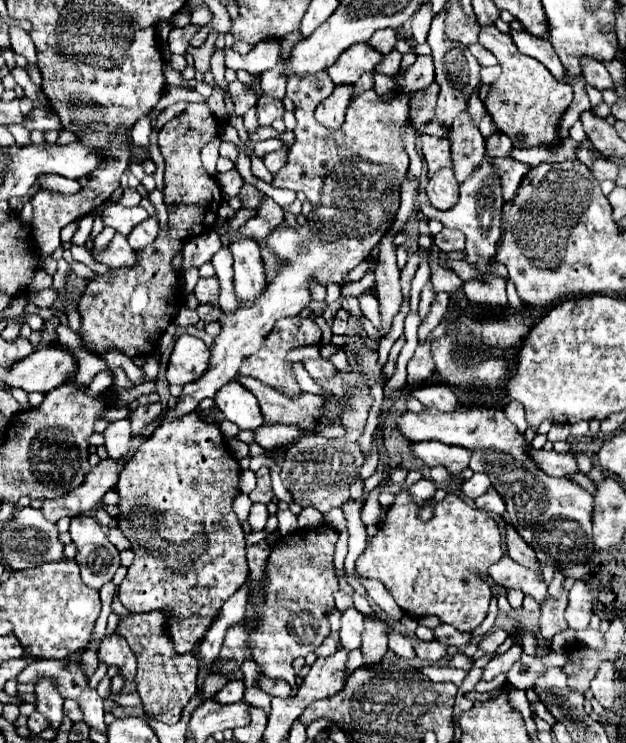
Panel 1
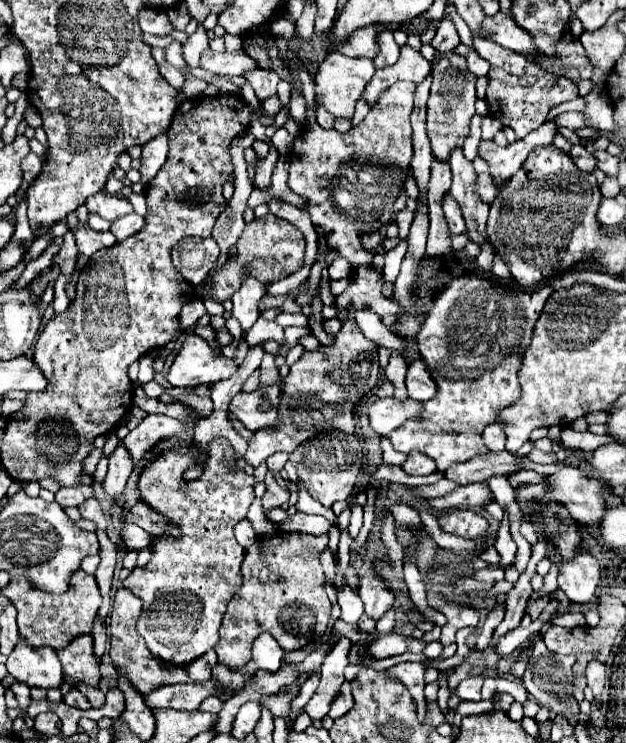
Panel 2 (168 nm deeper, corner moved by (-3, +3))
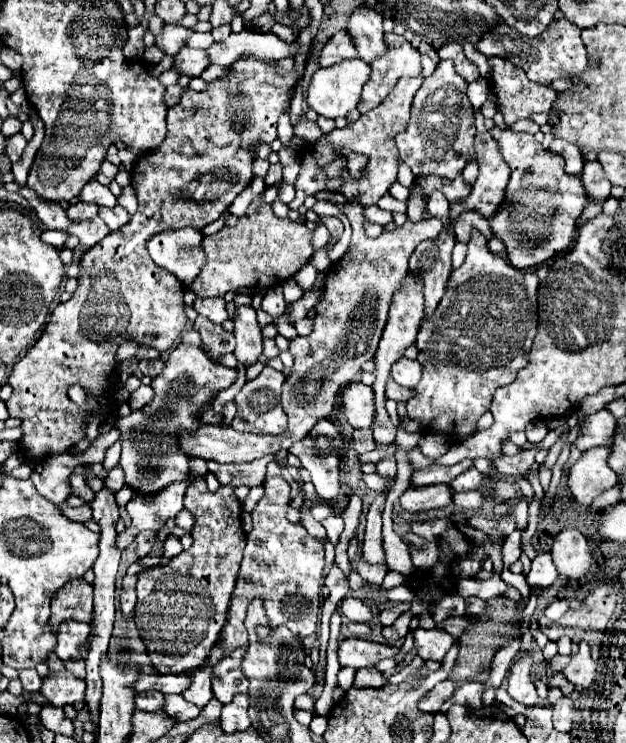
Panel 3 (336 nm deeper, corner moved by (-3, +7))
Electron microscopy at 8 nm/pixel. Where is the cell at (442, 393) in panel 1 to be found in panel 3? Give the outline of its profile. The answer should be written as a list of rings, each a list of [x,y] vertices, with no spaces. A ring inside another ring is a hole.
[[[401,357],[393,367],[391,367],[391,377],[403,385],[403,387],[409,387],[409,389],[415,389],[417,383],[421,381],[421,363],[415,359],[405,359]]]

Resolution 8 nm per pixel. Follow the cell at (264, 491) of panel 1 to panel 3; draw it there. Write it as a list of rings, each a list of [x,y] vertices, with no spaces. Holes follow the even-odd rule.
[[[271,461],[267,465],[267,479],[265,479],[265,495],[261,497],[261,501],[257,503],[255,511],[251,513],[253,517],[253,531],[247,533],[247,547],[245,547],[245,557],[241,561],[241,569],[239,569],[239,577],[237,577],[237,587],[233,591],[231,597],[231,607],[229,607],[229,619],[223,627],[223,631],[219,633],[219,641],[217,647],[227,655],[233,649],[245,649],[247,647],[247,635],[245,635],[245,613],[247,607],[253,599],[261,599],[263,607],[267,611],[267,619],[271,623],[271,627],[279,627],[285,625],[291,633],[295,633],[297,637],[309,637],[317,631],[319,625],[319,613],[321,613],[321,585],[323,585],[323,545],[313,539],[307,529],[303,525],[293,525],[287,521],[285,517],[285,499],[289,499],[291,487],[287,483],[287,479],[281,473],[281,467]]]

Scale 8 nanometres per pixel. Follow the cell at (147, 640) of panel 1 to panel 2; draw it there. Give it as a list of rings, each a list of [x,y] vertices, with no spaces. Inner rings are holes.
[[[125,587],[117,589],[117,593],[115,593],[115,605],[113,605],[113,611],[111,611],[111,625],[109,625],[109,631],[111,631],[109,657],[111,657],[111,663],[117,669],[121,669],[121,673],[123,673],[123,677],[127,681],[141,695],[147,695],[147,693],[151,693],[151,691],[155,691],[159,687],[161,673],[167,673],[167,671],[163,669],[161,661],[151,655],[151,651],[147,649],[147,645],[143,643],[143,639],[135,631],[135,623],[137,623],[137,619],[141,615],[141,607],[143,607],[143,603],[129,589],[125,589]]]

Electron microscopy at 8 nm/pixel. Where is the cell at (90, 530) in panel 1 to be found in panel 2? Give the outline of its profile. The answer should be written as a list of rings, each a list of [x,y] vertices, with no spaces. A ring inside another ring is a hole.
[[[89,497],[83,505],[79,505],[79,511],[81,511],[83,519],[95,521],[97,527],[103,527],[103,529],[107,527],[107,519],[105,519],[105,515],[101,511],[101,505],[99,505],[99,501],[95,497]]]

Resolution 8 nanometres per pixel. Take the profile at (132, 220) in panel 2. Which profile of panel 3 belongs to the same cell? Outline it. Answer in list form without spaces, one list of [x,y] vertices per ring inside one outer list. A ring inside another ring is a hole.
[[[117,205],[115,209],[99,209],[99,217],[109,225],[111,231],[121,229],[121,227],[127,225],[127,221],[131,219],[129,213],[127,213],[121,205]]]

